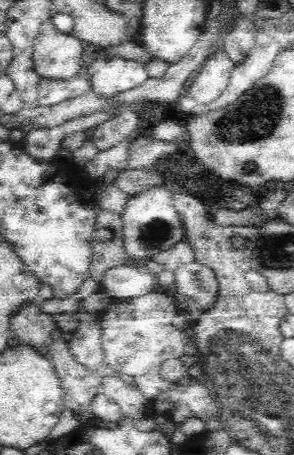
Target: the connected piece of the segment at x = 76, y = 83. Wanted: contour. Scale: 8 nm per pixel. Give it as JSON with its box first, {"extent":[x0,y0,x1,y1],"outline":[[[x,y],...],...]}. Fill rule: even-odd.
{"extent":[37,76,89,106],"outline":[[[79,76],[71,78],[42,78],[39,80],[37,105],[51,106],[65,99],[84,95],[89,91],[89,82]]]}

